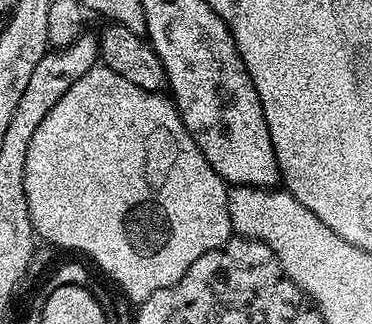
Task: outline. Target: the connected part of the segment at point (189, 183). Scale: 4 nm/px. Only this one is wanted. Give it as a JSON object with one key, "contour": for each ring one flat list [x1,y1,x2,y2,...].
{"contour":[[97,63,93,69,86,71,86,75,82,75,82,79,78,79,78,83,74,83,74,87,70,87,70,91,66,91,66,95,62,95,58,103,54,103,50,115,46,115,42,123,38,123,38,131,34,131,34,139,30,139,30,151,26,151,24,194,33,230,53,247,61,245,64,249,77,249,78,252,93,257,97,267,102,272,109,273,133,303,150,299,154,291,162,291,176,285,182,275,190,271,194,259,202,259,206,251,221,249,228,242,228,238,233,236,228,210,228,190,229,186,209,167,198,143,194,143,194,139,186,131,180,114,176,112,175,104,163,92,146,91,130,83,130,79,122,79,122,75,110,71,102,63]]}

